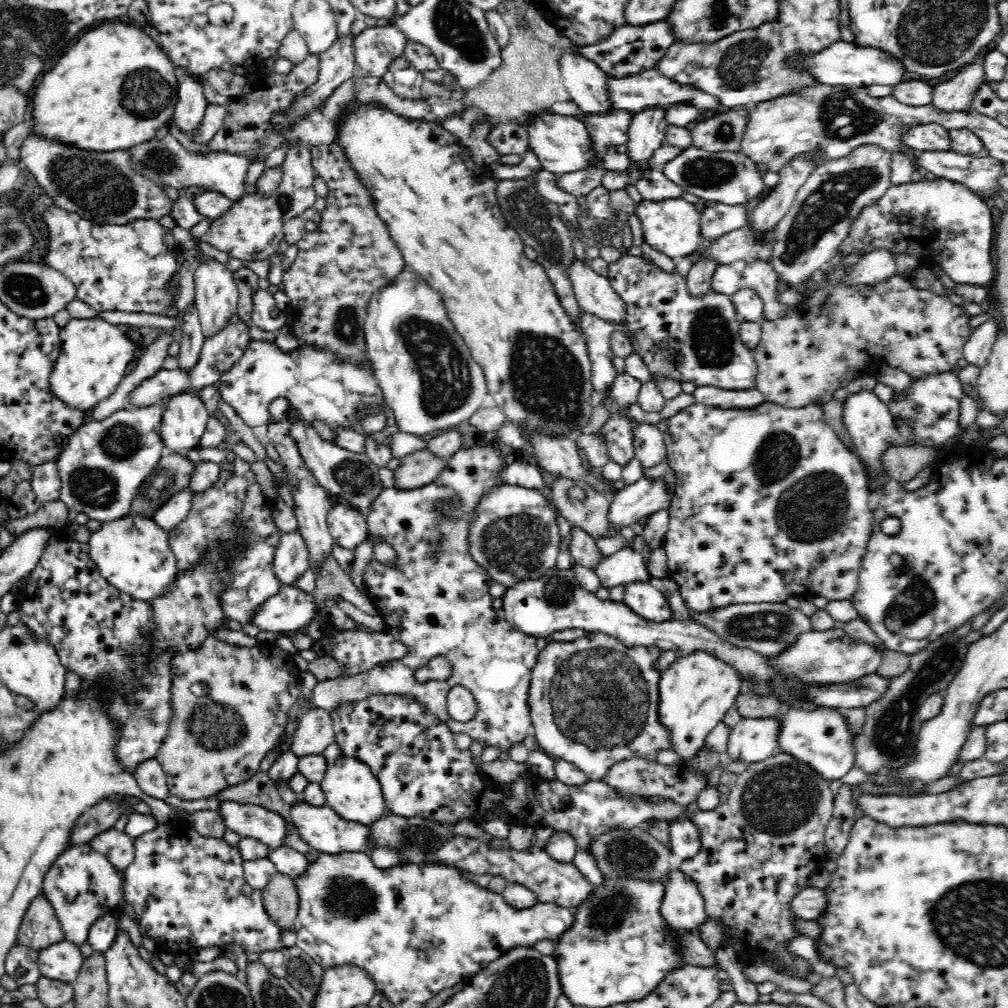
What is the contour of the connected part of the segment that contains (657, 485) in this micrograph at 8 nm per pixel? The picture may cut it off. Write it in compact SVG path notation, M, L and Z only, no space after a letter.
M642 477L632 484L625 485L612 496L611 512L608 517L610 517L610 521L612 521L616 527L634 527L637 521L642 522L650 516L650 514L662 510L669 511L672 507L675 495L675 487L670 487L670 483L664 481L662 477L659 477L658 480L648 480L648 478Z

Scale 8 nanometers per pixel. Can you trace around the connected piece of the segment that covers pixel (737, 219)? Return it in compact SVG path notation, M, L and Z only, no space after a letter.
M704 204L700 213L700 238L704 242L711 242L727 232L746 227L748 224L744 205Z

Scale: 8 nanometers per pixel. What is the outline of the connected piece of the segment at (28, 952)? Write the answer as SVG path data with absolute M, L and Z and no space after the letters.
M17 944L8 952L6 973L18 986L36 985L41 978L38 964L39 951L28 945Z

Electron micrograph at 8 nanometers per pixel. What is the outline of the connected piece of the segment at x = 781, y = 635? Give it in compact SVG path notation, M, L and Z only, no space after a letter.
M656 573L648 579L654 587L664 593L669 606L669 620L689 620L713 632L716 637L730 645L750 649L771 657L779 653L783 648L790 646L800 631L809 631L810 619L800 609L788 607L784 602L776 603L748 603L745 605L728 605L714 607L705 611L694 611L688 608L688 604L682 598L680 587L672 579L668 579L662 573Z

